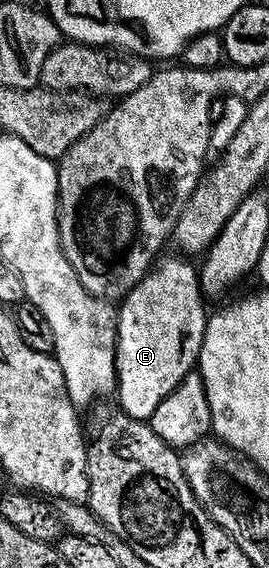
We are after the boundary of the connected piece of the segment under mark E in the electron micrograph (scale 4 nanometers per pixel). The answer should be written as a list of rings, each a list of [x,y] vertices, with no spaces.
[[[178,257],[160,261],[117,306],[115,380],[118,409],[131,418],[150,420],[157,404],[181,384],[186,374],[196,369],[199,361],[209,310],[203,307],[205,295],[199,288],[196,263]]]

